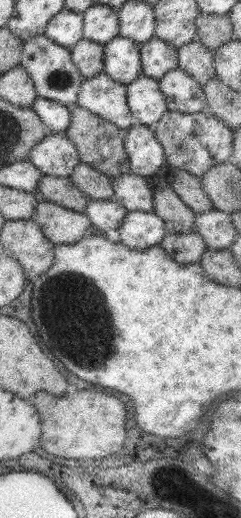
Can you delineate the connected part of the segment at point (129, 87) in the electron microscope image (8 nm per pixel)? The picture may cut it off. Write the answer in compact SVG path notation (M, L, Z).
M140 75L125 86L126 103L134 123L152 128L167 110L158 80Z

